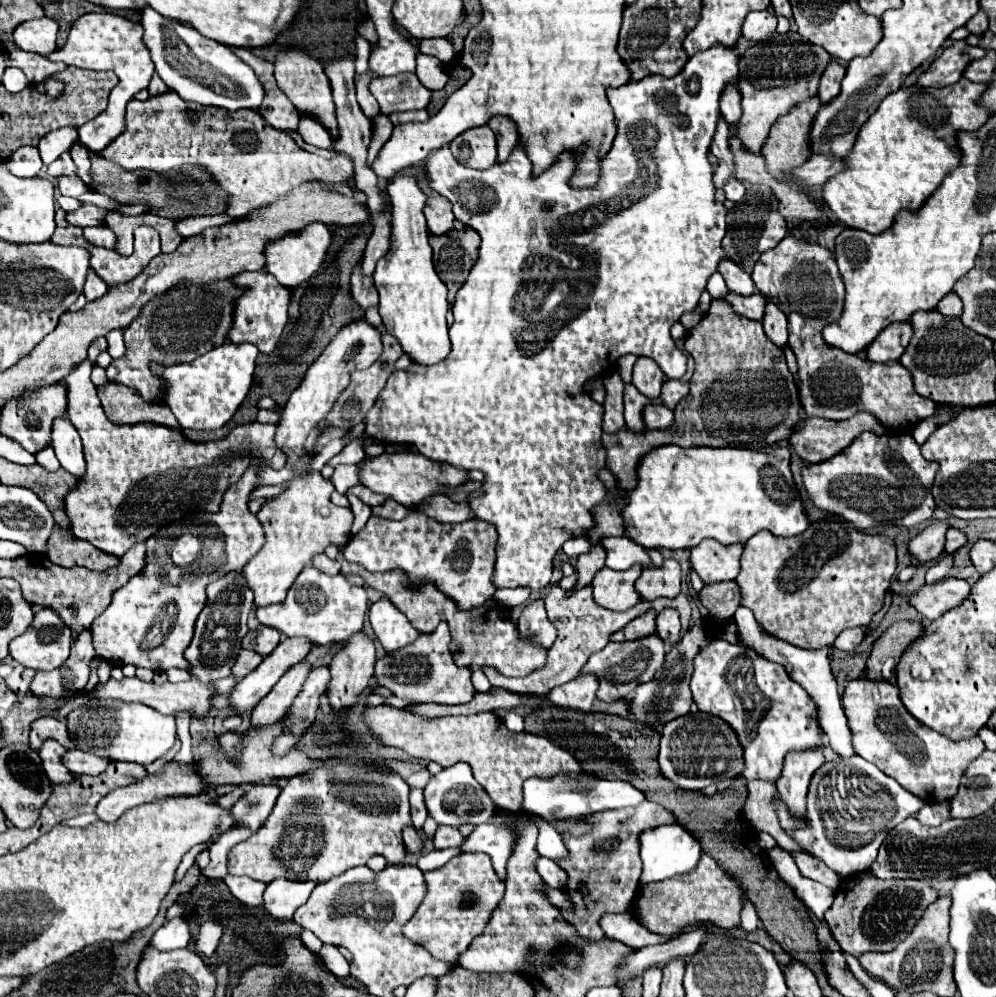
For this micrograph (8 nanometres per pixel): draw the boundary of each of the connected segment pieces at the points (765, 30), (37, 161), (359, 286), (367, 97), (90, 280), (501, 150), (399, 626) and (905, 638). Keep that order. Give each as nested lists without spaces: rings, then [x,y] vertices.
[[[755,11],[751,15],[747,15],[745,25],[743,25],[743,37],[747,37],[749,41],[761,41],[767,35],[775,33],[777,27],[777,17],[773,13],[765,11]]]
[[[21,147],[5,161],[5,165],[17,177],[37,177],[43,163],[37,147]]]
[[[361,263],[355,267],[353,275],[351,275],[351,291],[355,301],[367,309],[379,303],[379,295],[377,295],[377,287],[373,283],[373,277],[367,277],[361,273]]]
[[[369,73],[361,75],[357,79],[357,101],[359,101],[359,107],[361,111],[369,117],[369,119],[375,119],[375,115],[379,115],[379,105],[375,101],[375,97],[369,93]]]
[[[89,271],[87,281],[85,281],[85,291],[83,291],[83,295],[87,297],[87,301],[101,299],[105,295],[105,289],[107,289],[107,285],[97,277],[97,273]]]
[[[493,117],[489,123],[487,123],[495,137],[497,137],[497,161],[503,163],[507,161],[509,153],[513,151],[513,147],[519,143],[519,135],[517,135],[517,129],[515,129],[515,123],[509,121],[507,117]]]
[[[387,597],[371,605],[369,619],[377,639],[381,641],[383,649],[389,655],[401,651],[403,647],[411,645],[419,637],[419,633],[411,627],[411,623],[407,623],[405,615],[399,613]]]
[[[897,621],[893,623],[873,645],[873,653],[865,665],[865,677],[869,681],[887,681],[895,683],[895,663],[903,655],[903,651],[917,639],[923,631],[921,623]]]

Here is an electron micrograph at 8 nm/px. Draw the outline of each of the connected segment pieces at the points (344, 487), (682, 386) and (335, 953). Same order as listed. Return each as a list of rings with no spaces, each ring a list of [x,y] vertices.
[[[339,465],[334,469],[331,481],[335,490],[340,494],[345,494],[347,490],[358,485],[359,465]]]
[[[690,355],[687,356],[687,371],[681,379],[677,379],[677,381],[667,381],[665,385],[663,385],[663,391],[661,391],[661,399],[663,399],[663,405],[665,407],[669,407],[669,409],[673,409],[687,393],[689,393],[689,379],[691,379],[694,370],[695,364],[694,360]]]
[[[325,943],[325,945],[321,947],[321,951],[319,951],[319,957],[323,959],[325,967],[327,967],[333,975],[337,975],[339,979],[349,977],[349,963],[347,963],[347,959],[339,953],[339,947]]]

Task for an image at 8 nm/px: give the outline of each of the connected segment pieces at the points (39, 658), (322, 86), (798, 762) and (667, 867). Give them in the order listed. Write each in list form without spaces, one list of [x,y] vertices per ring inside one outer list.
[[[41,609],[39,613],[35,613],[31,627],[9,643],[9,653],[23,667],[31,667],[35,671],[51,671],[65,663],[65,659],[69,657],[71,641],[73,641],[73,631],[69,627],[65,627],[53,611]]]
[[[295,49],[281,51],[277,55],[277,61],[275,61],[275,79],[277,79],[279,89],[289,97],[289,101],[295,105],[295,109],[301,115],[309,115],[309,117],[317,119],[329,131],[329,135],[333,139],[339,137],[331,85],[329,85],[329,79],[327,79],[327,75],[325,75],[325,71],[317,59],[301,53],[301,51],[295,51]]]
[[[809,749],[803,753],[789,753],[785,757],[783,773],[777,781],[779,799],[787,805],[793,819],[805,819],[805,797],[813,773],[825,763],[823,749]]]
[[[677,823],[661,825],[661,827],[653,827],[653,829],[643,831],[643,835],[639,835],[639,851],[641,851],[641,859],[645,861],[641,885],[653,883],[653,881],[663,881],[663,879],[669,879],[673,875],[689,873],[691,869],[697,867],[699,857],[703,853],[699,841]]]

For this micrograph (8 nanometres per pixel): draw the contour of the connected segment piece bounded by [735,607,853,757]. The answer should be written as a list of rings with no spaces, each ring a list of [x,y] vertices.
[[[739,607],[735,611],[735,623],[737,623],[737,637],[741,639],[743,645],[747,645],[749,649],[753,649],[757,655],[763,655],[765,659],[771,659],[775,663],[781,663],[789,677],[793,681],[797,681],[809,695],[811,699],[817,703],[817,709],[819,709],[819,723],[821,723],[821,729],[823,733],[827,735],[827,741],[829,741],[829,747],[835,749],[841,757],[851,757],[853,755],[853,747],[851,747],[851,731],[847,727],[847,717],[843,713],[843,707],[841,707],[841,699],[839,699],[839,693],[837,693],[837,681],[831,673],[831,663],[829,663],[829,649],[817,649],[817,651],[809,651],[809,649],[801,649],[801,647],[795,647],[787,641],[781,641],[769,633],[763,631],[763,627],[759,627],[759,623],[755,621],[753,613],[745,607]]]

